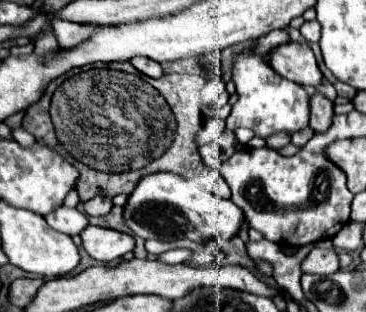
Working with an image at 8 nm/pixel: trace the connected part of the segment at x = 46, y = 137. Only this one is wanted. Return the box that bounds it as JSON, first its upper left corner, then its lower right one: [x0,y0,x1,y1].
[22,78,64,150]

